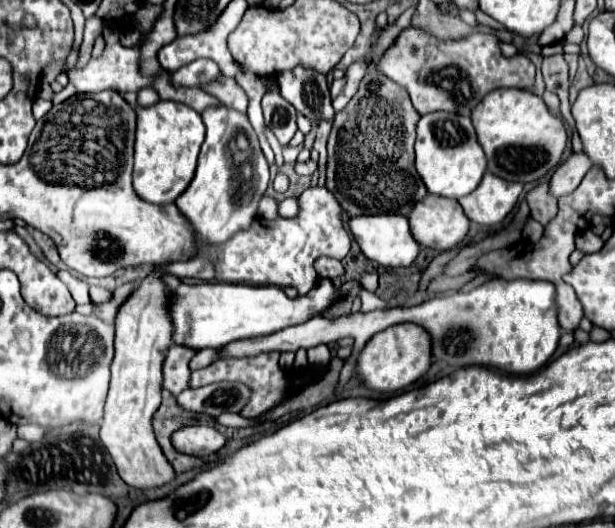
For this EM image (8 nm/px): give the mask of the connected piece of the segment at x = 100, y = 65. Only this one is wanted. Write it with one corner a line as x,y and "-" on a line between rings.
105,23
103,28
103,37
105,40
105,48
103,56
99,58
91,58
89,64
83,70
71,70
69,72
69,80
75,84
77,92
101,92
101,90
115,90
119,94
125,92
137,92
143,86
151,84
151,78
147,78
141,70
139,70
139,52
135,48
127,48
123,46
119,40
118,31
109,23

